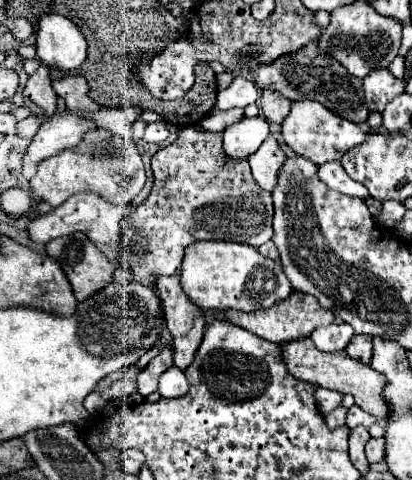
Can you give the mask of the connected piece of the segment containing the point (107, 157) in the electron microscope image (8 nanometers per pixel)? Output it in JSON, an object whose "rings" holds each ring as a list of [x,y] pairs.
{"rings":[[[102,127],[86,131],[82,143],[78,143],[76,147],[64,149],[62,153],[42,161],[36,169],[36,175],[30,179],[34,195],[50,203],[52,207],[58,207],[68,197],[82,191],[98,193],[114,205],[128,205],[142,191],[144,183],[146,169],[136,149],[136,143],[130,139],[122,139]]]}

